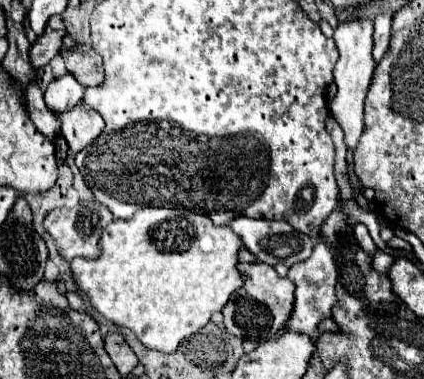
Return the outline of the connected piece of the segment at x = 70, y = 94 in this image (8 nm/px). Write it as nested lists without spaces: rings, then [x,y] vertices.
[[[65,73],[63,77],[53,79],[49,83],[49,87],[45,89],[45,103],[49,105],[49,109],[61,113],[81,103],[83,95],[85,95],[85,87],[79,85],[71,73]]]

